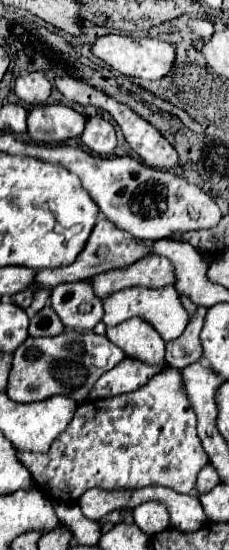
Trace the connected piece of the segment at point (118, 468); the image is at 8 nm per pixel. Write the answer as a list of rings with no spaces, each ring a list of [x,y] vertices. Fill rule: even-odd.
[[[166,367],[154,375],[144,387],[134,393],[98,399],[82,403],[70,423],[70,427],[52,443],[46,455],[18,455],[20,461],[32,473],[36,487],[54,501],[76,503],[86,491],[86,485],[94,485],[106,491],[134,491],[142,487],[158,485],[174,489],[178,493],[190,493],[196,485],[196,475],[208,463],[208,455],[202,449],[196,433],[196,415],[186,399],[178,369]]]

